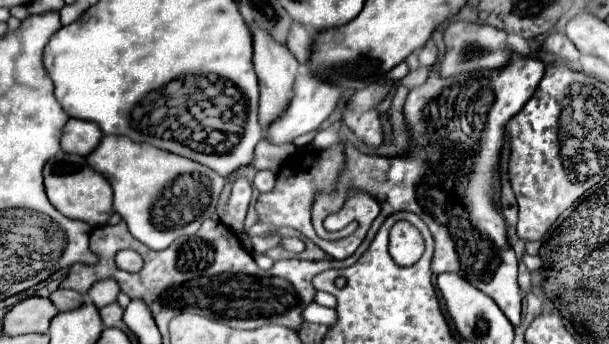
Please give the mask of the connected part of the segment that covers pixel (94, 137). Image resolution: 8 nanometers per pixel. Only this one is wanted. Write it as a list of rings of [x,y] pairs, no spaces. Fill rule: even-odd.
[[[71,118],[65,124],[65,130],[61,134],[61,150],[69,152],[69,154],[87,156],[99,144],[101,138],[103,138],[103,134],[97,124]]]

